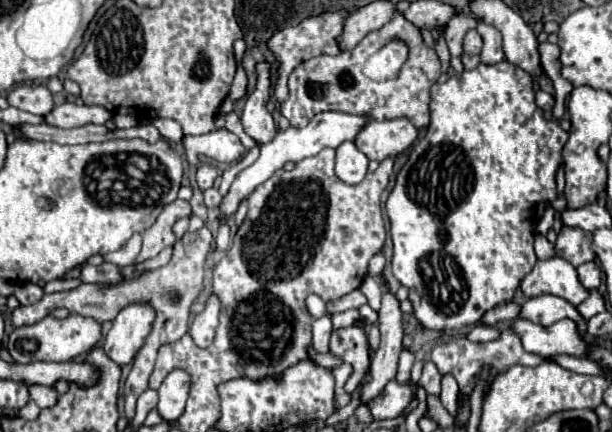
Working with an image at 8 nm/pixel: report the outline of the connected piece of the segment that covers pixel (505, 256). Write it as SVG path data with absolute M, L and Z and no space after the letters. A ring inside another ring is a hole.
M503 60L497 64L479 64L473 70L463 70L461 74L451 76L445 84L433 84L431 86L431 124L427 126L427 134L423 140L415 142L409 154L407 164L397 174L395 188L391 196L387 198L387 216L391 222L391 238L393 238L393 276L409 288L409 300L413 302L417 320L431 330L459 330L463 326L473 326L481 320L481 316L499 304L507 304L513 300L515 290L519 288L521 278L533 270L537 256L533 250L533 208L539 202L555 200L557 188L555 188L555 174L561 162L561 150L569 138L569 134L557 124L547 122L543 118L543 112L535 106L535 90L533 90L533 78L523 72L521 68L513 66L511 62Z

